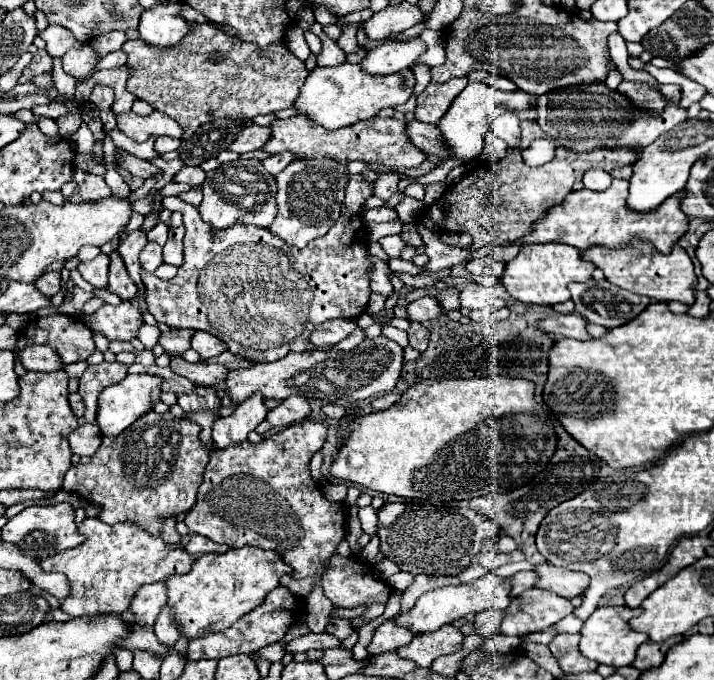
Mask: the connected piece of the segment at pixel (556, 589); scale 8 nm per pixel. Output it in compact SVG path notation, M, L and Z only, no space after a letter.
M538 563L534 565L534 573L538 575L536 587L552 591L560 597L572 599L572 597L582 597L584 591L588 589L590 577L580 571L568 571L562 567L554 567L550 563Z

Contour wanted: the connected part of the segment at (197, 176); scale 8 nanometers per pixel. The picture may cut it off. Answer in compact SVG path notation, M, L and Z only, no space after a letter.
M184 165L184 167L172 177L172 181L174 181L174 183L200 185L200 183L204 181L204 177L206 177L206 173L204 173L200 167L188 167L188 165Z

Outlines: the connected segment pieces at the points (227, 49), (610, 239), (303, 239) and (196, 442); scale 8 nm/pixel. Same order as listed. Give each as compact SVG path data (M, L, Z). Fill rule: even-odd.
M194 23L178 47L160 49L136 39L126 41L122 51L128 55L126 67L130 67L128 91L176 119L184 129L184 139L214 119L252 119L288 109L310 73L282 43L262 53L254 43L230 37L210 23Z
M614 179L612 185L604 191L590 191L590 189L572 191L558 207L550 207L550 211L546 211L546 215L542 215L542 219L538 219L538 223L534 223L534 227L528 235L524 235L510 247L502 247L500 249L502 261L504 263L512 261L518 255L520 245L552 243L552 241L572 245L572 247L584 251L592 245L602 245L602 247L614 249L614 247L628 245L632 239L638 239L638 241L652 243L656 247L656 251L660 251L660 253L668 253L670 247L688 229L688 217L680 211L682 195L680 193L672 195L670 199L666 199L666 203L662 203L662 207L658 207L652 213L634 213L634 211L626 209L626 195L628 195L628 181L622 181L622 179Z
M300 159L292 161L282 173L276 175L278 181L278 217L270 225L270 233L294 245L298 249L306 247L310 241L326 235L330 227L340 217L340 207L344 201L344 189L348 183L346 165L334 159Z
M150 411L114 439L102 437L102 445L92 455L92 461L88 465L70 467L60 491L76 493L82 499L94 503L98 507L98 519L108 525L134 523L152 537L160 537L164 519L176 517L194 507L196 491L202 485L202 475L208 463L208 453L200 443L200 429L200 425L186 419L174 419L170 413L158 415Z

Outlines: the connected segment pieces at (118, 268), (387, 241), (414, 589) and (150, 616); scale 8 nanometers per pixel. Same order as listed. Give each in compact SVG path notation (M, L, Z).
M112 251L110 253L110 275L108 275L108 291L120 295L120 299L132 299L136 295L136 283L126 275L126 267L122 257Z
M389 235L383 237L378 243L382 245L382 249L384 249L384 253L386 253L388 257L400 257L402 247L406 245L400 235Z
M416 575L414 583L404 591L402 611L410 611L422 593L438 587L446 587L446 585L458 585L458 583L462 583L458 575L450 575L450 577L448 575Z
M158 581L154 585L144 585L130 605L130 611L134 613L134 619L138 619L138 625L154 625L162 605L166 605L166 583Z

